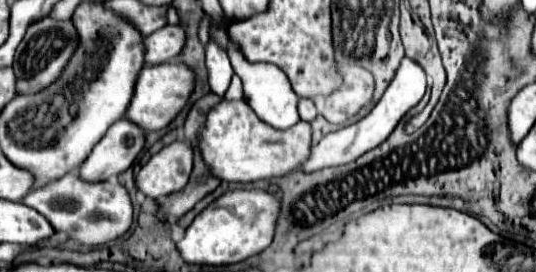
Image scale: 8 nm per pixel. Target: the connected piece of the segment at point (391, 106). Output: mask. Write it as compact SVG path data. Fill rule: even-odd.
M403 58L403 62L401 62L401 66L399 66L399 70L397 70L397 74L393 78L393 82L385 90L385 94L377 102L377 106L365 118L361 118L359 122L355 122L355 124L351 124L347 128L341 128L337 132L331 132L319 144L315 144L313 150L311 150L311 158L303 164L301 172L315 172L315 170L321 170L321 168L327 168L327 166L349 164L349 162L357 160L359 156L363 156L365 152L377 148L381 142L385 142L389 138L389 134L395 130L395 126L399 124L399 120L413 106L419 104L419 100L425 94L425 88L427 88L427 82L425 82L423 68L417 62L413 62L411 58Z

